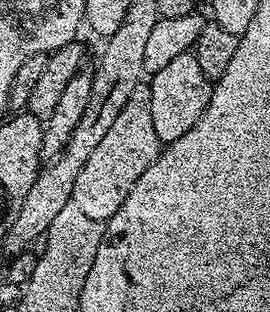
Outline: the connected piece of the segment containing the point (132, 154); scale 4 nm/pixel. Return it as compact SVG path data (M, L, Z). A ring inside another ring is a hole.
M143 83L132 91L132 99L124 103L124 111L112 123L104 139L92 151L88 163L80 167L80 175L76 175L72 204L80 207L84 215L90 219L107 222L116 211L120 211L120 203L128 199L132 187L136 187L136 179L156 163L162 153L164 142L156 135L156 126L152 123L152 95L149 84Z

